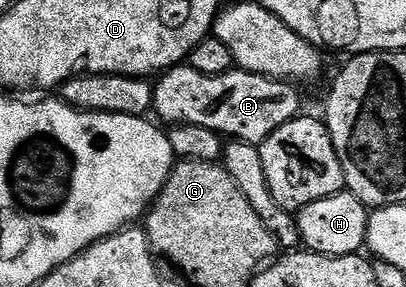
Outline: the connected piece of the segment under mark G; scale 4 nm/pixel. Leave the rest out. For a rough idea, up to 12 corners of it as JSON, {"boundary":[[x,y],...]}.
{"boundary":[[180,159],[146,213],[152,253],[199,270],[276,255],[222,163]]}

